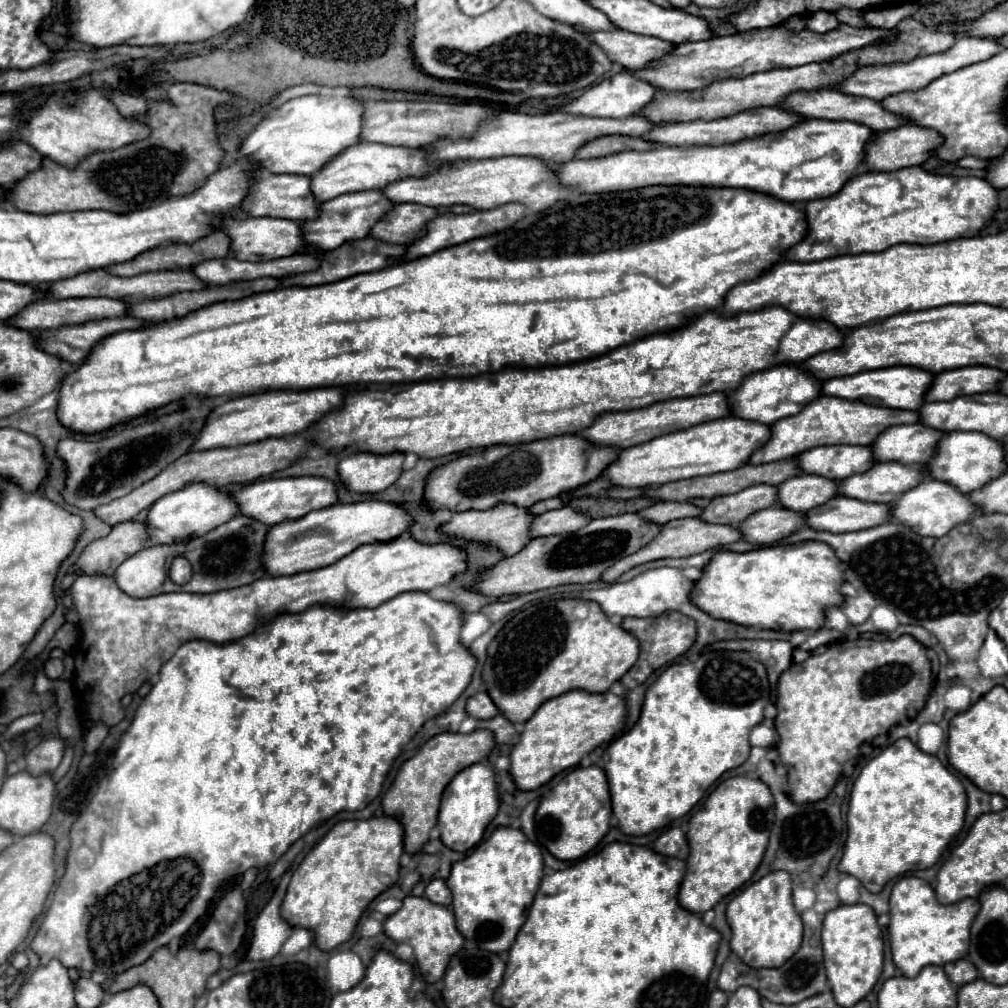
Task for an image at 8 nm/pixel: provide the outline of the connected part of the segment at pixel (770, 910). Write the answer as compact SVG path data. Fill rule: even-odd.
M774 871L744 887L726 907L732 929L732 951L750 967L780 967L802 943L802 919L792 903L792 879L788 871Z

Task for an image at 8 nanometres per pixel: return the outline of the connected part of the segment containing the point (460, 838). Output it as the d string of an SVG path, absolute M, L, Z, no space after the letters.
M474 763L466 767L450 781L450 785L444 789L442 795L442 805L438 815L438 829L442 833L440 835L442 843L458 853L470 851L482 841L486 827L498 813L498 807L500 807L500 799L498 799L494 771L486 763Z

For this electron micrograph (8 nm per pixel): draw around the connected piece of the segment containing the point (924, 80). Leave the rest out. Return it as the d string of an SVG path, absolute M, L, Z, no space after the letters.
M960 37L956 39L956 43L944 51L944 53L936 53L936 55L926 55L926 57L918 57L914 61L908 63L892 63L892 65L882 65L882 67L858 67L856 73L852 73L850 77L846 77L840 85L838 91L842 93L850 93L850 95L858 95L858 97L868 97L868 99L876 99L882 101L890 95L896 93L904 93L904 91L920 91L924 87L928 87L928 83L932 83L934 79L938 79L940 75L948 75L952 71L964 69L972 63L980 63L984 59L990 59L992 55L998 55L998 51L1002 49L1000 43L992 41L992 39L976 39L976 37Z

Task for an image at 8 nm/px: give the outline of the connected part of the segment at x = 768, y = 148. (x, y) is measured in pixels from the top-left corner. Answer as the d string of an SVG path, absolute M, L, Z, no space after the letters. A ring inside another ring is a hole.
M804 119L794 127L744 139L718 147L668 147L660 145L652 151L622 151L616 155L564 163L558 177L564 185L580 193L626 191L648 185L702 185L702 187L742 187L768 193L788 203L808 203L836 195L852 175L864 171L864 147L874 131L862 123Z

